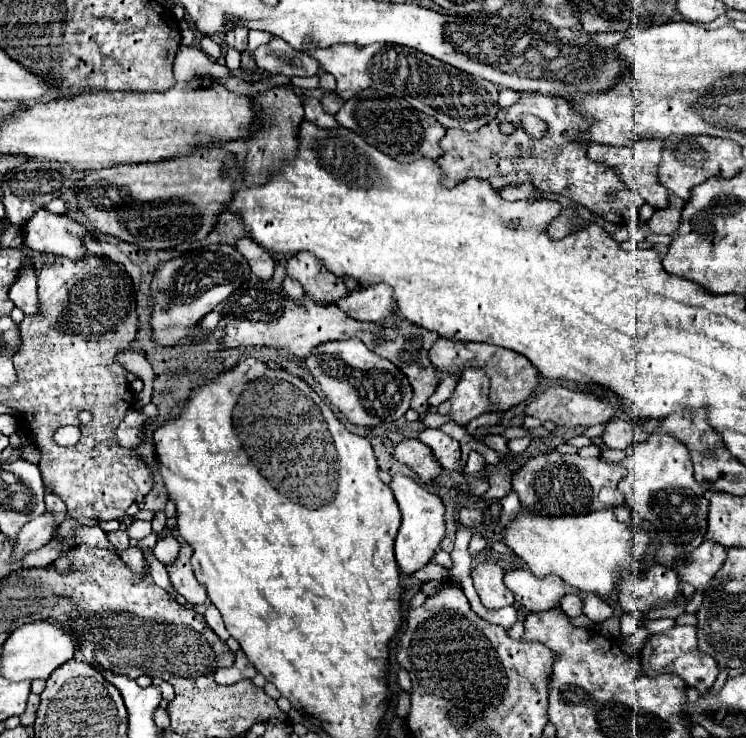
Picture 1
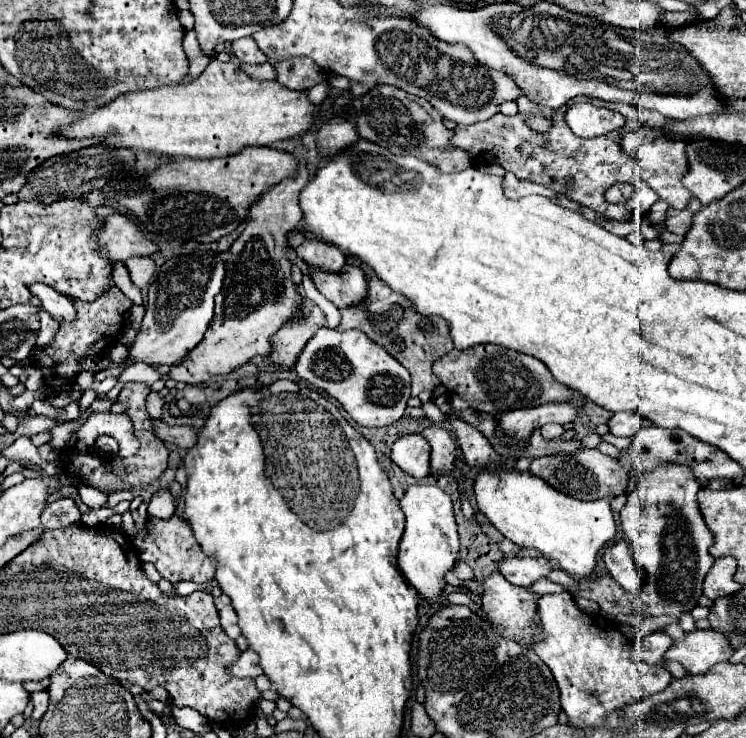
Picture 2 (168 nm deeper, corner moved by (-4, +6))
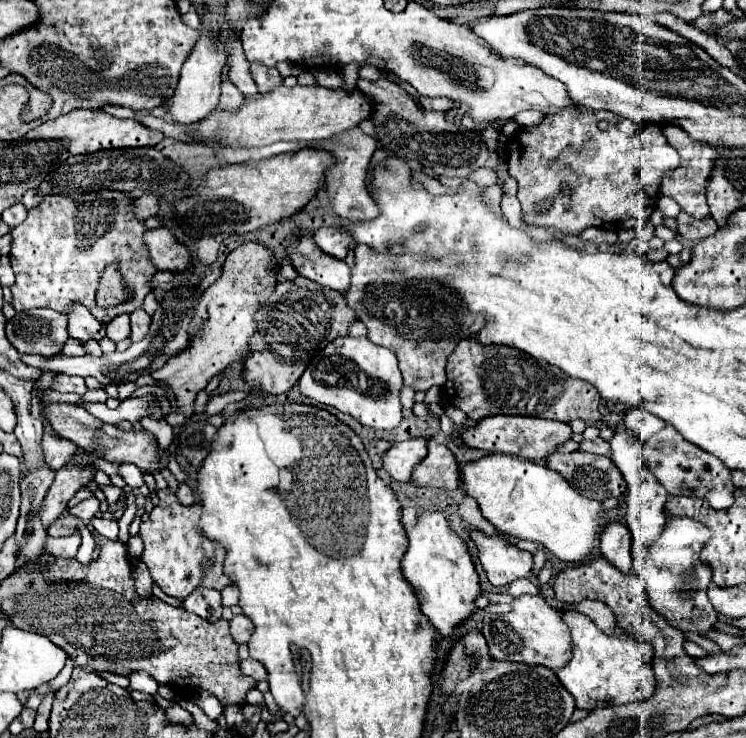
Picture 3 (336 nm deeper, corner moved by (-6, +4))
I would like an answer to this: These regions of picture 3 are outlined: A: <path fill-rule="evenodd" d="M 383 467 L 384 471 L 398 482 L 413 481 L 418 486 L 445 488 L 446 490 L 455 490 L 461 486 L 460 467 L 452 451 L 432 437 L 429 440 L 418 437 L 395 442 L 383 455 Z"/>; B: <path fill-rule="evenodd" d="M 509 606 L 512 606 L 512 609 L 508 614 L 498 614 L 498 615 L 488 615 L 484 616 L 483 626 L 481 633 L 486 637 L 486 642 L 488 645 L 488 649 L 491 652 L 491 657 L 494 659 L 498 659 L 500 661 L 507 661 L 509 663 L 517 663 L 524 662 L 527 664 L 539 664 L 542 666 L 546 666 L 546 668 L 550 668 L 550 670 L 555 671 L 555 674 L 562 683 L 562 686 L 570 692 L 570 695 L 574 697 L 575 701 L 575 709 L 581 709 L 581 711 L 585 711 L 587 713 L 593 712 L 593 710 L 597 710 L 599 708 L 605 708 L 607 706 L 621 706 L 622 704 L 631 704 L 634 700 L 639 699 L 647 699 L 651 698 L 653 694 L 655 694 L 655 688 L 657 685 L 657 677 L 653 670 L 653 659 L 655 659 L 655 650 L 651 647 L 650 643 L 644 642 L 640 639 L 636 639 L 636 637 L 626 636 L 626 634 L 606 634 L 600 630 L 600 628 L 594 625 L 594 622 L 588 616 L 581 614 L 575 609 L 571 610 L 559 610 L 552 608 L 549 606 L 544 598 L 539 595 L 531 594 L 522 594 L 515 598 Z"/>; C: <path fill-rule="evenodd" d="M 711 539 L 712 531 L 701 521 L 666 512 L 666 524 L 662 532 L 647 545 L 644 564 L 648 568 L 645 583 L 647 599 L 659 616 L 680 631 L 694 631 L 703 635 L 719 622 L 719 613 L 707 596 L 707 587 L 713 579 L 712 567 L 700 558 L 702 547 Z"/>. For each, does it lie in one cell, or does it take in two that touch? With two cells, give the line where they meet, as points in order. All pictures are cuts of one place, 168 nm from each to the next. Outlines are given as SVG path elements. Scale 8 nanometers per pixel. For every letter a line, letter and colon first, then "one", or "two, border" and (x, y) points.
A: two, border (427, 440), (427, 454), (413, 470), (413, 480)
B: two, border (561, 610), (560, 617), (570, 637), (570, 656), (565, 664), (554, 670)
C: one

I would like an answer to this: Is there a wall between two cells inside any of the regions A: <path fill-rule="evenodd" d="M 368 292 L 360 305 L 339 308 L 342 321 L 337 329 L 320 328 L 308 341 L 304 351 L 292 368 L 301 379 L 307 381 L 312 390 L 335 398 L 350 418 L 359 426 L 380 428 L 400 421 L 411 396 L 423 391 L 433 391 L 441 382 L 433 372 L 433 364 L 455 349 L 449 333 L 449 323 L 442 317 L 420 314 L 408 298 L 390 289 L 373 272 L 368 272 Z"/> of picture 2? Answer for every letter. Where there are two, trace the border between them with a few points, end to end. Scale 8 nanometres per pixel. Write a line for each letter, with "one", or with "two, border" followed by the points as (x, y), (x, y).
A: two, border (336, 329), (359, 329), (381, 345), (408, 372), (411, 394)

